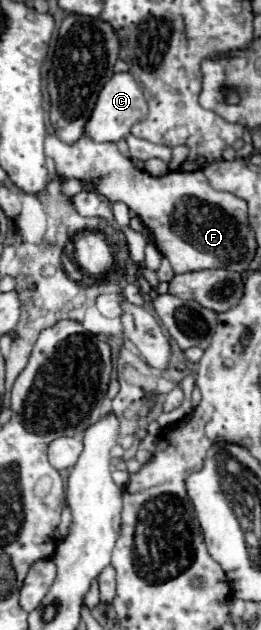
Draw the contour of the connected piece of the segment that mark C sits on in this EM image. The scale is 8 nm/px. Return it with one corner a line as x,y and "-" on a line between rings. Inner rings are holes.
130,72
114,74
108,84
100,90
96,108
86,124
86,134
96,142
118,142
130,134
130,128
148,116
148,104
142,94
142,88
136,84

